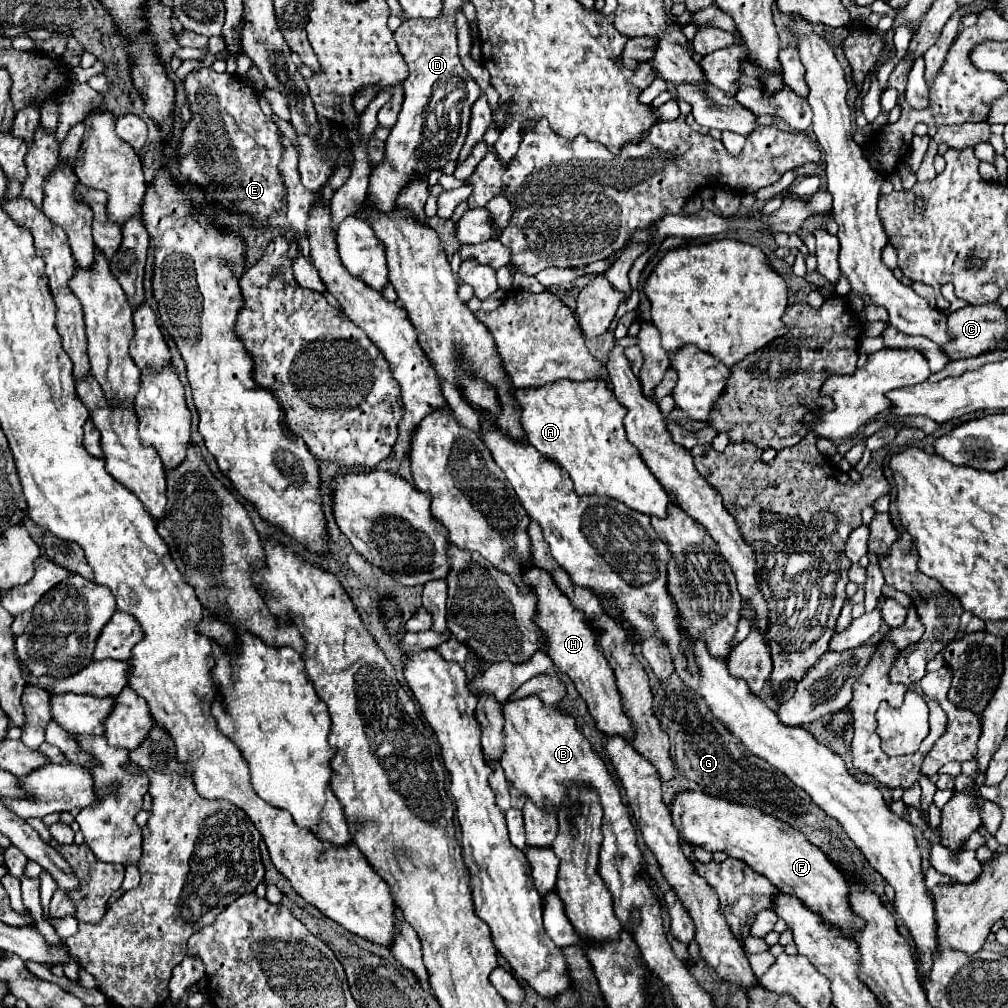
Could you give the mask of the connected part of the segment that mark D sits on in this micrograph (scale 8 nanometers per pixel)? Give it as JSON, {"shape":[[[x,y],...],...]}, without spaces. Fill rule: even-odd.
{"shape":[[[443,17],[421,21],[421,19],[405,19],[401,27],[395,31],[395,41],[399,45],[399,53],[403,55],[409,75],[403,81],[405,99],[399,113],[397,123],[393,125],[387,141],[385,141],[385,155],[381,163],[371,167],[369,175],[369,189],[367,189],[367,205],[379,213],[391,213],[397,205],[397,197],[405,185],[409,185],[415,177],[427,177],[429,171],[443,169],[449,161],[457,161],[459,151],[465,143],[469,121],[471,121],[471,107],[483,93],[481,87],[473,81],[473,77],[463,69],[459,53],[457,53],[457,27],[455,21],[445,21]]]}

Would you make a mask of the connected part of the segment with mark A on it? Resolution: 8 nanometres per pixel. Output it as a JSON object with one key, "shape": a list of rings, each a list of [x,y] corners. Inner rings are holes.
{"shape":[[[557,381],[549,383],[539,389],[515,389],[515,397],[521,405],[521,425],[529,437],[529,443],[549,461],[557,463],[561,469],[567,469],[569,477],[575,483],[575,491],[581,495],[607,495],[621,503],[625,503],[629,509],[655,515],[663,519],[667,515],[667,507],[671,503],[671,497],[661,487],[661,483],[649,473],[647,465],[641,461],[641,455],[637,449],[629,443],[623,417],[625,407],[615,399],[615,393],[603,383],[603,381]]]}

